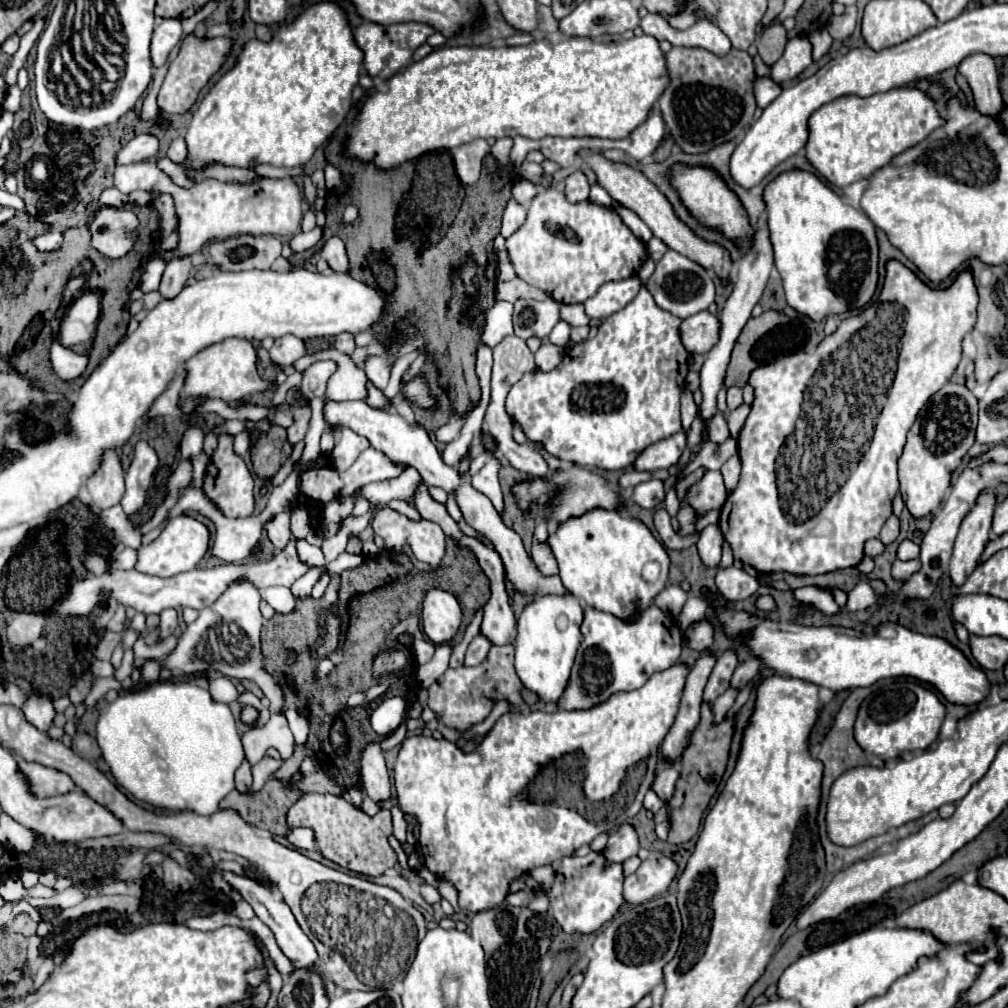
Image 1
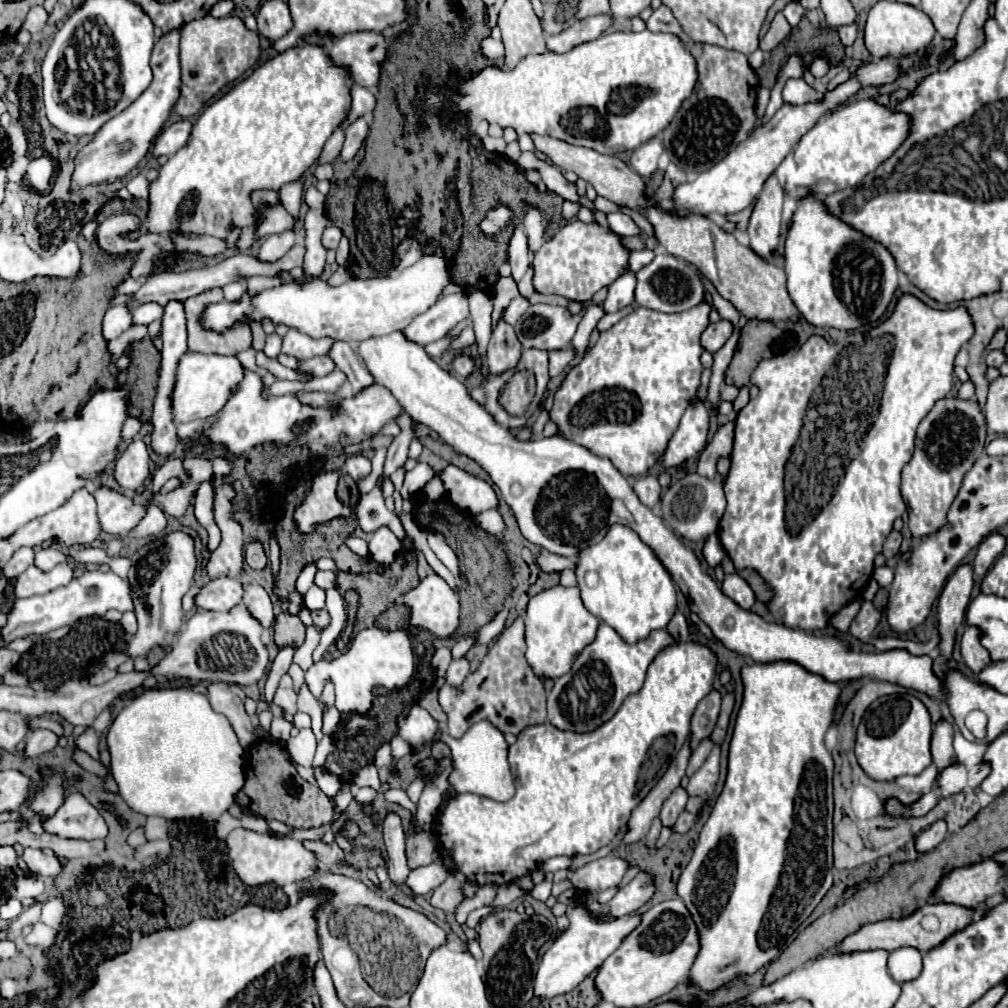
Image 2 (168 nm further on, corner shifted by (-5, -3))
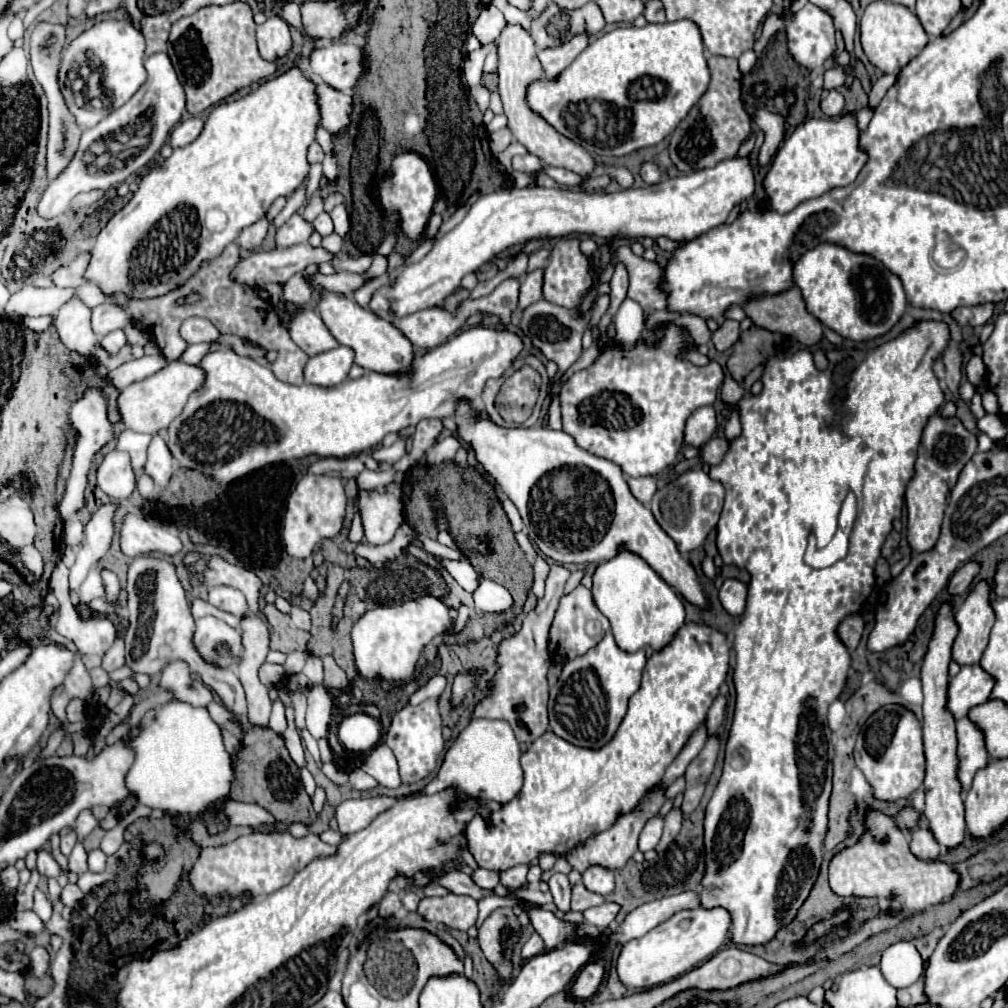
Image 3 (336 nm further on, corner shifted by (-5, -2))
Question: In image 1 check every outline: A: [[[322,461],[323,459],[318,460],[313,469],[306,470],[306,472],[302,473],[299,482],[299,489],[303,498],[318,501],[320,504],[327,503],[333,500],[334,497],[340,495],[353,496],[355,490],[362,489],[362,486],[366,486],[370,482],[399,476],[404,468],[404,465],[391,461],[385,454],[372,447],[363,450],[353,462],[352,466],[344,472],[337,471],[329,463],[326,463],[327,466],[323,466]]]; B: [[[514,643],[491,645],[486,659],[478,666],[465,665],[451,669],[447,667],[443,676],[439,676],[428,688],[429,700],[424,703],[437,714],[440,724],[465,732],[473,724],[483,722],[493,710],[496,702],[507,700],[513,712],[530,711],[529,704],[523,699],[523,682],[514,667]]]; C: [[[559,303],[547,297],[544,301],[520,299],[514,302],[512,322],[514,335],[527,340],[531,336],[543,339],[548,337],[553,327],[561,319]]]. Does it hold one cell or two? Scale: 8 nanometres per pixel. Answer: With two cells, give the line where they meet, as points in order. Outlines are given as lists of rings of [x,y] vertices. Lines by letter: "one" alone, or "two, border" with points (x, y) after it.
A: one
B: one
C: one

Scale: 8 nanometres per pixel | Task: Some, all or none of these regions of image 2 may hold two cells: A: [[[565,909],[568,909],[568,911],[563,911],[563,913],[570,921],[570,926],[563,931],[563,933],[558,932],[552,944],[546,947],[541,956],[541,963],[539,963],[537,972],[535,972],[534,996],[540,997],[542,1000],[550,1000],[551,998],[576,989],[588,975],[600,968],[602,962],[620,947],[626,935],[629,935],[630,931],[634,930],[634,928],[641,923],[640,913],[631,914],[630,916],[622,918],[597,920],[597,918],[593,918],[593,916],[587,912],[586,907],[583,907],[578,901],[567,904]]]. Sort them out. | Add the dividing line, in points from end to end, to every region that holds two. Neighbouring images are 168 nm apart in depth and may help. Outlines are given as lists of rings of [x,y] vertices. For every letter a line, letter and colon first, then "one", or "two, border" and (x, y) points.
A: one

